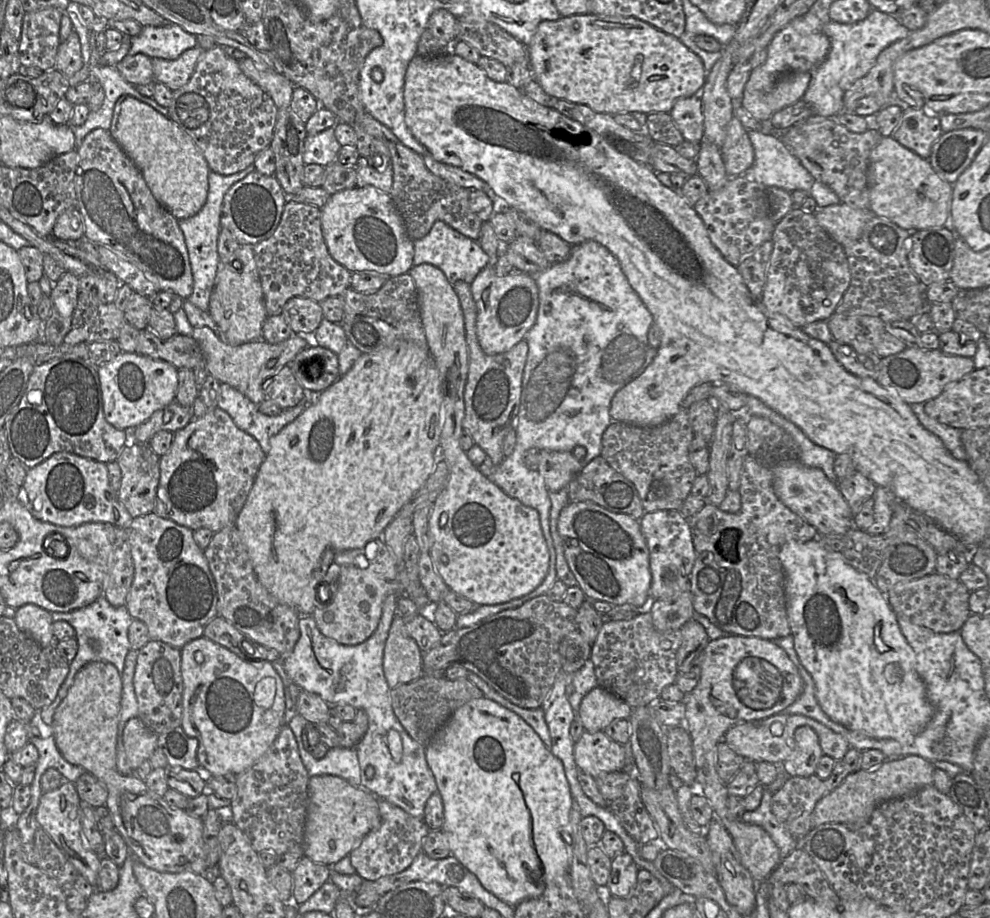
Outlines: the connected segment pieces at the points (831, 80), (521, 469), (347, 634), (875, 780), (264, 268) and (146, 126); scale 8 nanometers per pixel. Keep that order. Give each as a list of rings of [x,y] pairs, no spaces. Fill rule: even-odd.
[[[872,8],[868,16],[859,22],[841,24],[822,16],[822,30],[830,40],[826,58],[811,72],[811,81],[803,96],[813,115],[836,118],[843,111],[845,91],[873,68],[879,54],[888,46],[906,38],[910,31],[900,23],[897,15],[883,13]]]
[[[589,240],[580,244],[572,245],[572,251],[570,257],[557,264],[551,264],[547,269],[543,270],[538,274],[534,274],[534,279],[538,287],[538,311],[536,315],[536,320],[533,326],[528,330],[525,335],[525,340],[528,343],[528,354],[526,359],[526,364],[523,372],[522,380],[522,391],[520,398],[520,408],[517,416],[513,422],[513,428],[516,430],[516,445],[513,453],[510,456],[505,457],[500,465],[493,465],[489,456],[486,452],[477,444],[474,444],[472,448],[467,451],[467,456],[472,461],[472,463],[479,468],[479,470],[493,483],[500,487],[508,496],[519,500],[525,506],[531,507],[539,513],[540,524],[542,532],[547,544],[547,547],[552,548],[552,543],[556,552],[556,575],[557,580],[562,581],[568,588],[577,586],[578,582],[569,568],[567,560],[564,555],[563,540],[558,532],[558,519],[561,510],[569,503],[569,489],[565,487],[556,492],[549,492],[543,477],[538,471],[529,470],[524,462],[523,458],[525,452],[532,448],[537,448],[539,450],[547,451],[558,451],[558,452],[572,452],[575,446],[583,446],[586,449],[586,455],[582,462],[582,467],[585,467],[593,458],[601,454],[602,447],[602,435],[608,425],[611,423],[611,416],[609,414],[610,403],[615,395],[615,393],[624,387],[626,384],[637,378],[643,373],[646,367],[654,359],[657,349],[652,348],[648,343],[647,333],[653,324],[653,317],[649,310],[646,308],[639,295],[631,287],[628,279],[626,278],[621,264],[617,257],[604,245],[597,241]]]
[[[382,538],[369,541],[360,549],[334,551],[334,562],[322,579],[331,588],[331,603],[317,608],[312,617],[319,631],[342,645],[358,645],[377,629],[383,604],[389,594],[408,596],[421,611],[430,611],[432,604],[420,580],[411,580],[406,567],[399,568]]]
[[[916,755],[888,759],[871,770],[851,772],[831,793],[821,798],[810,817],[809,831],[825,823],[845,824],[851,829],[863,827],[882,802],[904,797],[933,783],[933,762]]]
[[[287,200],[274,233],[253,246],[254,259],[261,280],[267,316],[279,315],[293,297],[321,302],[331,296],[341,296],[350,287],[351,272],[329,254],[321,228],[321,210],[316,206]]]
[[[123,95],[115,103],[109,133],[141,173],[157,202],[177,220],[197,214],[206,202],[209,166],[192,138],[169,117]]]

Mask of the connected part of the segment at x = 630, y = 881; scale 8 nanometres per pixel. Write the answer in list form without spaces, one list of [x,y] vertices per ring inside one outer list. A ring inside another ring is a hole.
[[[625,851],[611,859],[611,871],[606,884],[611,896],[626,897],[634,887],[639,868]]]

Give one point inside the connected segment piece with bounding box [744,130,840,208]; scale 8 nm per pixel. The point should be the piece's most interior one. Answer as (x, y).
(774, 165)

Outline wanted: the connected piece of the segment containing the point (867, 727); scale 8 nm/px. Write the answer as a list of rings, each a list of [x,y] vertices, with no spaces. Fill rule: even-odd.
[[[816,539],[807,542],[794,540],[786,542],[780,549],[779,559],[784,572],[785,606],[791,636],[793,637],[794,649],[800,663],[810,674],[815,684],[816,699],[825,714],[832,721],[841,724],[849,730],[875,739],[898,739],[901,737],[912,737],[920,733],[933,718],[934,708],[926,695],[924,681],[916,670],[915,654],[900,630],[896,613],[889,605],[885,595],[877,588],[874,580],[825,549]],[[877,625],[880,626],[880,638],[888,647],[888,650],[884,653],[880,653],[874,644],[875,627]]]

